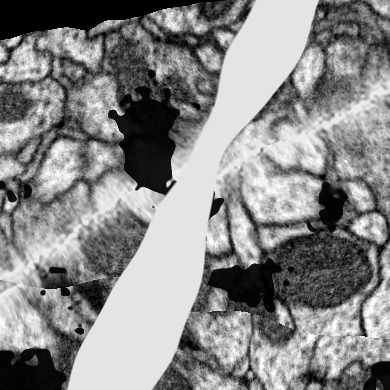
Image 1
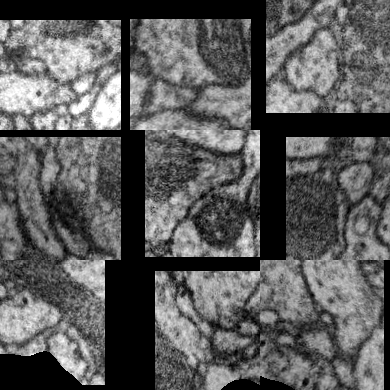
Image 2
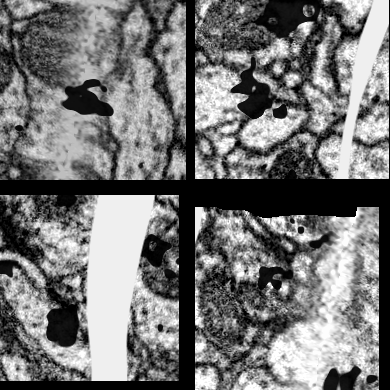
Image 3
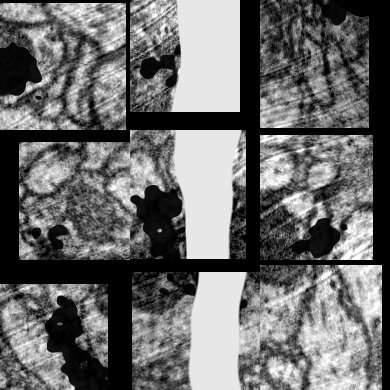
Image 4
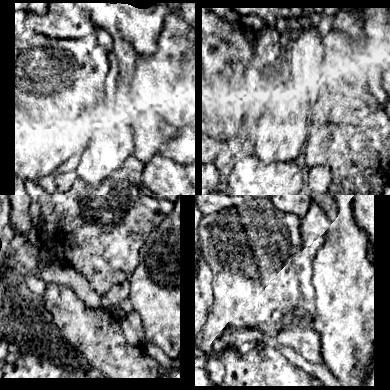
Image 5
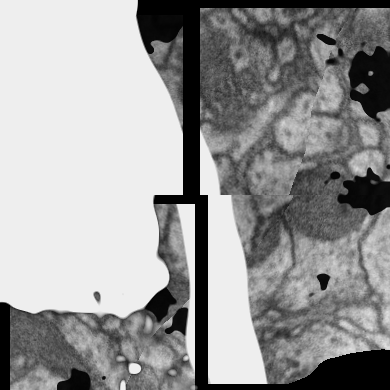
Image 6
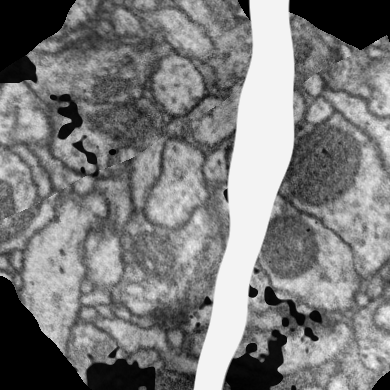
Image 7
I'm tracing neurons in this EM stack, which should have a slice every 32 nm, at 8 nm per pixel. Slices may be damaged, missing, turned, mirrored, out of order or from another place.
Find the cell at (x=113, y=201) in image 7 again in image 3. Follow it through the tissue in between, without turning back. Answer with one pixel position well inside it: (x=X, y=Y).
(x=324, y=109)

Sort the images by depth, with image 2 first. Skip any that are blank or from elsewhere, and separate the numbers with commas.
2, 1, 6, 5, 3, 4, 7

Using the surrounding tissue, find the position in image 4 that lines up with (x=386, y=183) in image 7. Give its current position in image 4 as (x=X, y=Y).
(x=295, y=315)

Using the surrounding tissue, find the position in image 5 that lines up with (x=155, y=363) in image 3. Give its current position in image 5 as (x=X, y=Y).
(x=172, y=362)

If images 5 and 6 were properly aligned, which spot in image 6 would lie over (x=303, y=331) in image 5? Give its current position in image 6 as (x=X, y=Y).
(x=358, y=305)

